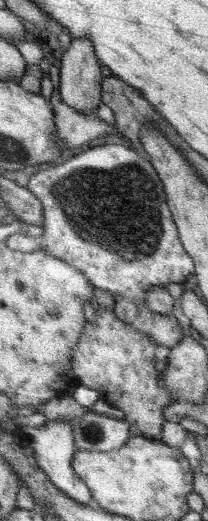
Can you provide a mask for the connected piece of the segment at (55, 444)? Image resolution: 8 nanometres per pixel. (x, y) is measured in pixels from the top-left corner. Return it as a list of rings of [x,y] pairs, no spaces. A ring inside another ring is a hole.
[[[47,421],[41,427],[31,429],[21,429],[21,433],[31,441],[32,449],[35,453],[37,466],[45,473],[45,476],[68,497],[75,499],[78,503],[93,505],[93,497],[86,484],[75,474],[71,466],[74,450],[75,438],[74,427],[69,421]]]

